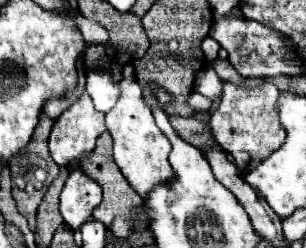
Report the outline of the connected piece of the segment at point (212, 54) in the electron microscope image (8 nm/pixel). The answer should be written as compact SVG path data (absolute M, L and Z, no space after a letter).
M207 37L207 39L201 43L201 49L203 49L207 61L215 61L215 59L217 59L217 53L219 53L219 49L221 49L221 45L219 45L213 37Z

